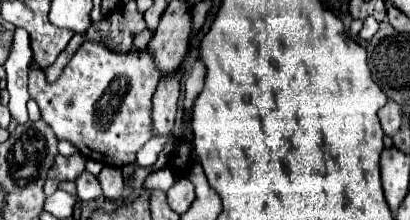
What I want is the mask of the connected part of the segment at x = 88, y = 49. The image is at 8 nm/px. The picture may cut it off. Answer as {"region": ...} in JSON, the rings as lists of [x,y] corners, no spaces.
{"region":[[[84,42],[56,82],[50,84],[40,68],[32,68],[28,74],[28,90],[30,98],[40,106],[42,120],[54,130],[58,140],[72,142],[84,158],[122,168],[132,164],[136,152],[152,138],[152,94],[158,80],[160,72],[146,52],[114,54],[104,44]]]}

